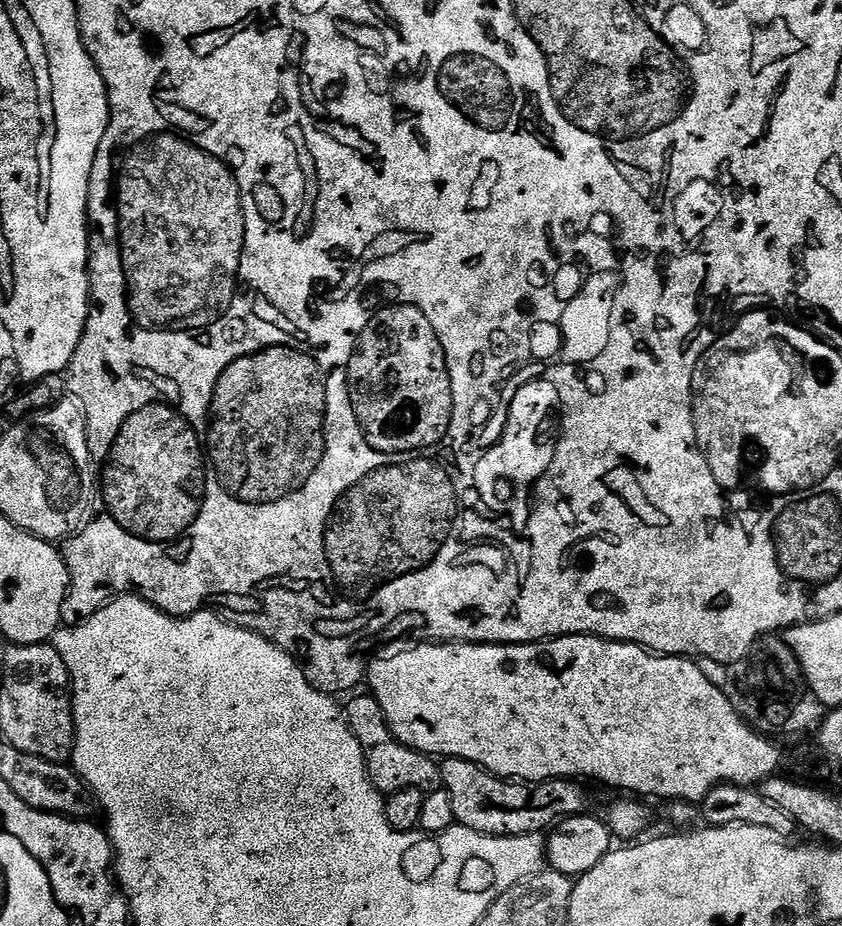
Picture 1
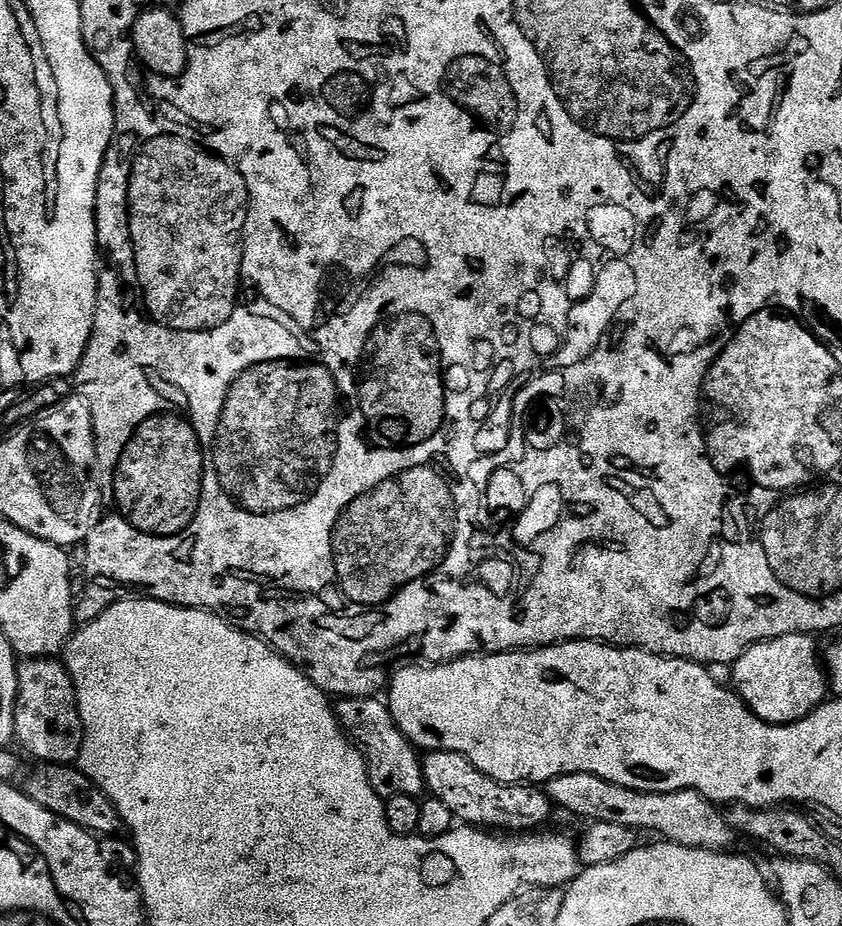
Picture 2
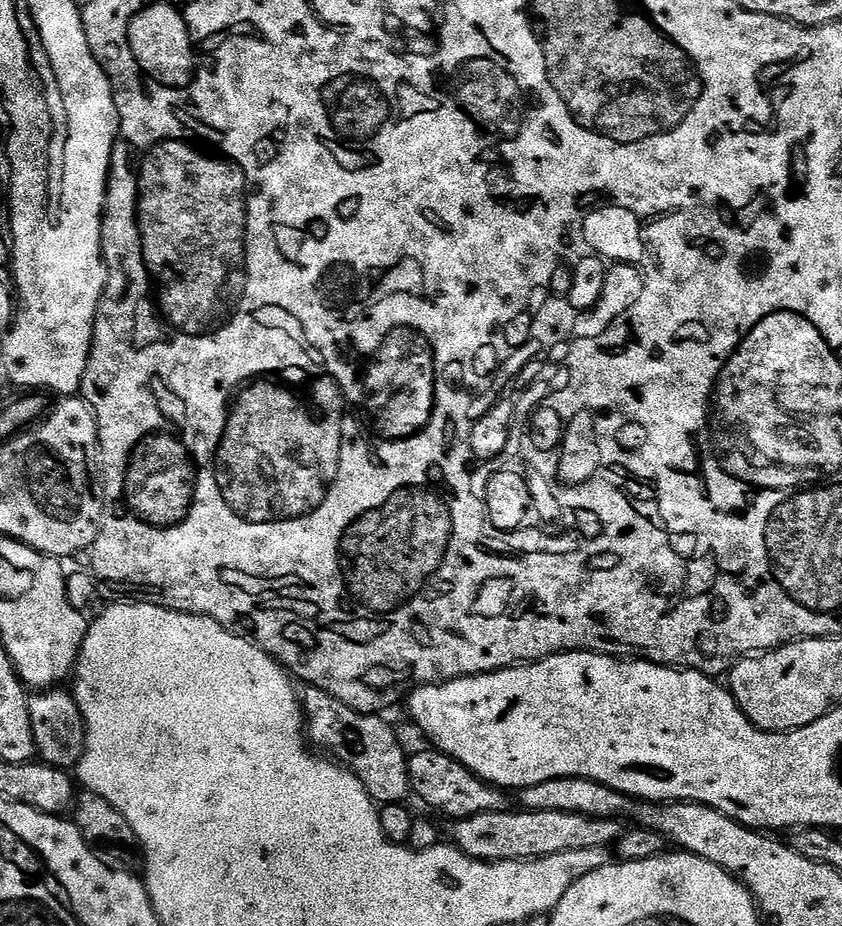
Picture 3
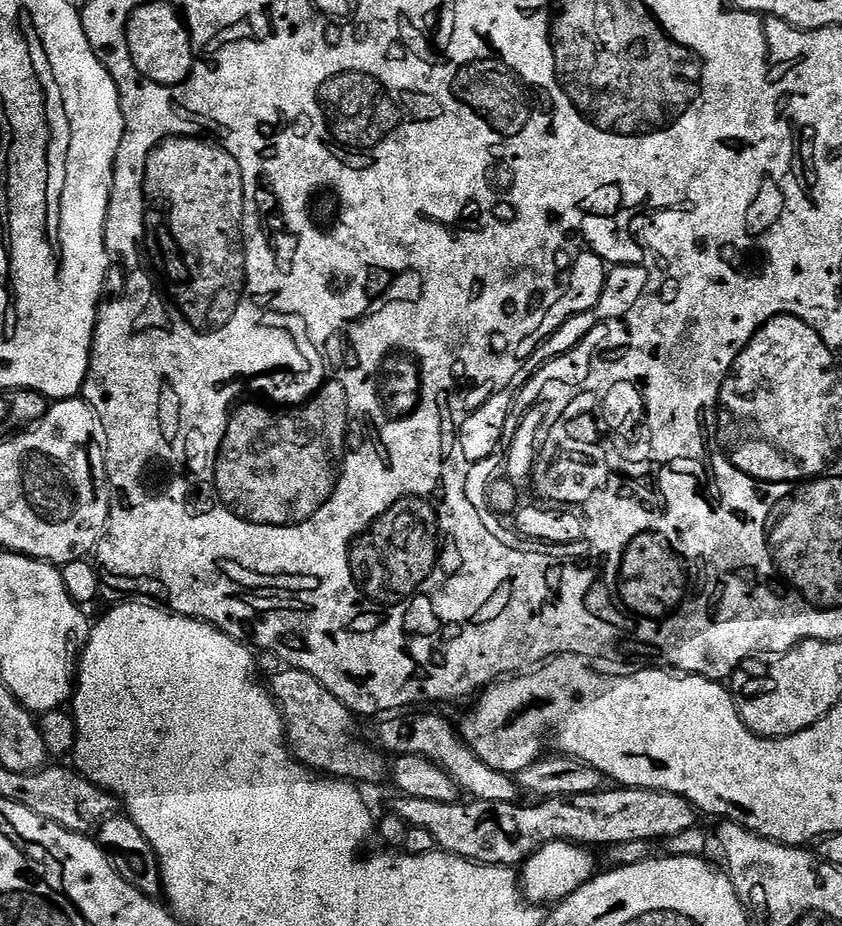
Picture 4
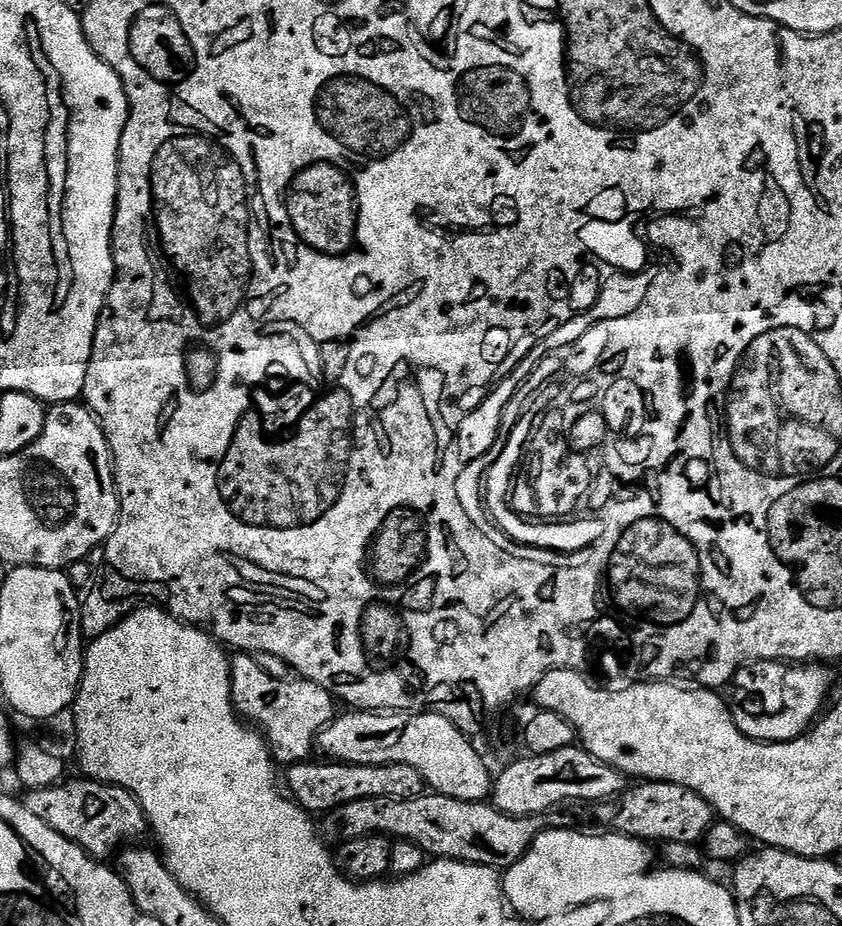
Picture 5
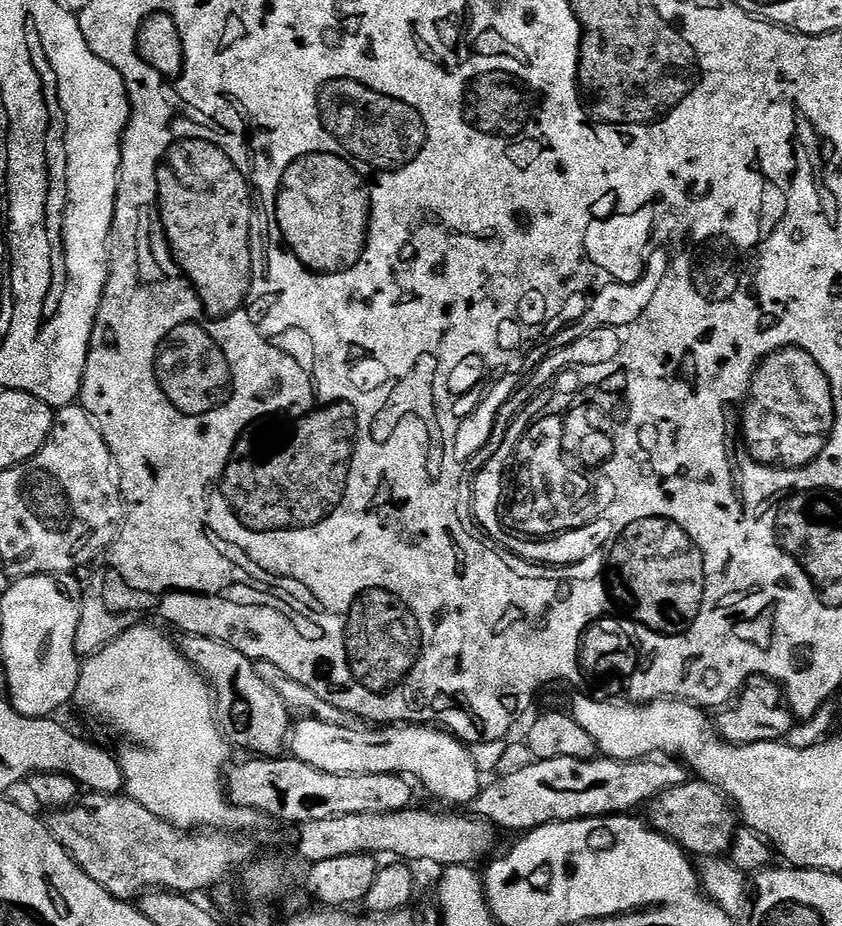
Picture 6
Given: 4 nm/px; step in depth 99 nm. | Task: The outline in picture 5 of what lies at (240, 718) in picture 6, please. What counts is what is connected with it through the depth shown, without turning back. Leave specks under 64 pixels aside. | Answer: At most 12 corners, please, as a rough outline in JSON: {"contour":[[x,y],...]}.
{"contour":[[231,657],[232,706],[277,765],[305,763],[337,701]]}

